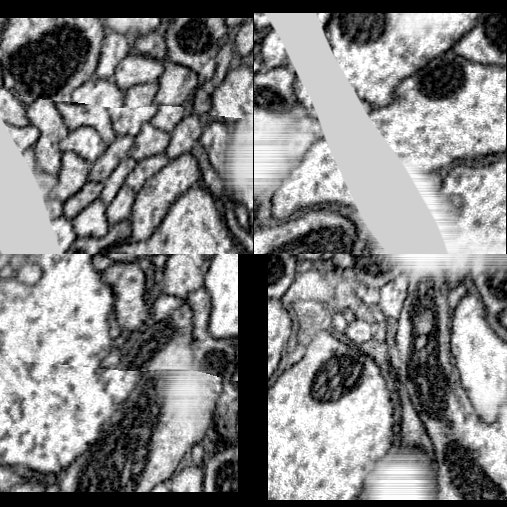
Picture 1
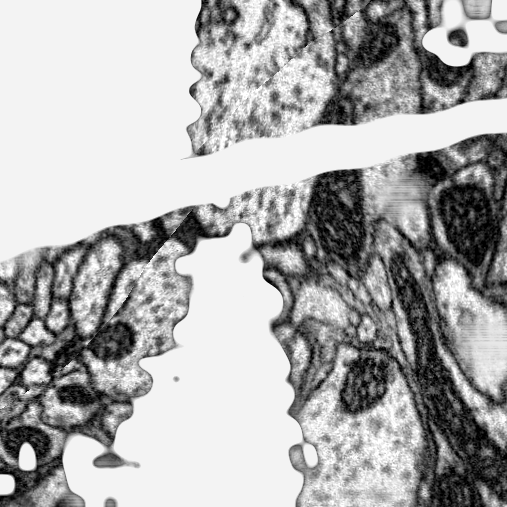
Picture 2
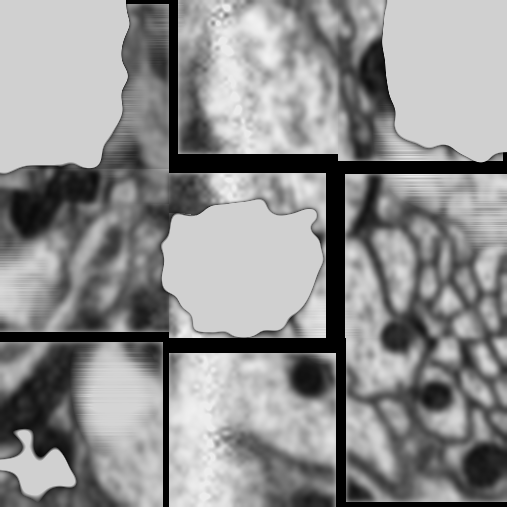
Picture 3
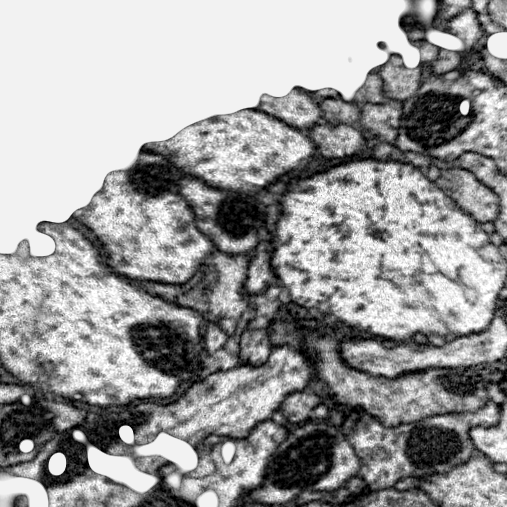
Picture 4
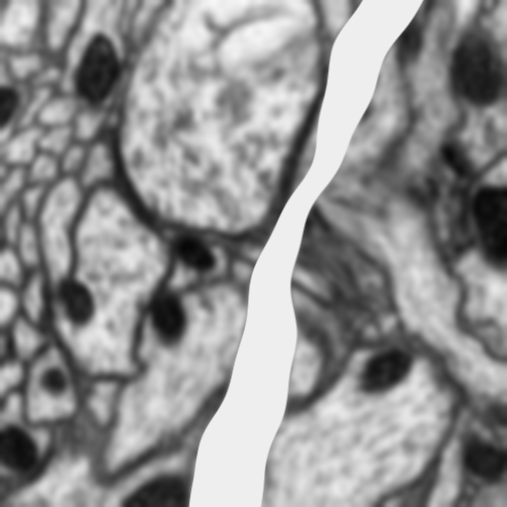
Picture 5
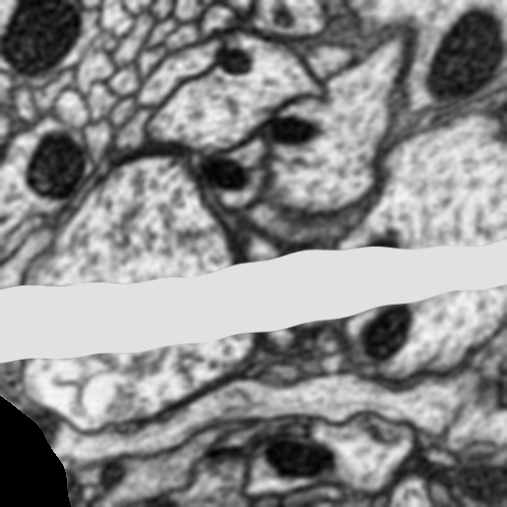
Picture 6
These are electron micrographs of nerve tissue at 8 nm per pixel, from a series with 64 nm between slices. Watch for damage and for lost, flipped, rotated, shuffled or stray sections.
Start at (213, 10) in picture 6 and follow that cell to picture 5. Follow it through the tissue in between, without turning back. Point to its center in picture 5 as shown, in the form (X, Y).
(34, 301)

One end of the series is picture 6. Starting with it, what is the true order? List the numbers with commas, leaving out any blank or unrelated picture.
6, 5, 4, 3, 2, 1

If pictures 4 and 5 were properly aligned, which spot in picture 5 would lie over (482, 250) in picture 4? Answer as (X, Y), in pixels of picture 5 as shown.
(190, 1)

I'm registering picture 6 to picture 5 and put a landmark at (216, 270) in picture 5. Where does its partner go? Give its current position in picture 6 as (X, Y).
(254, 186)

